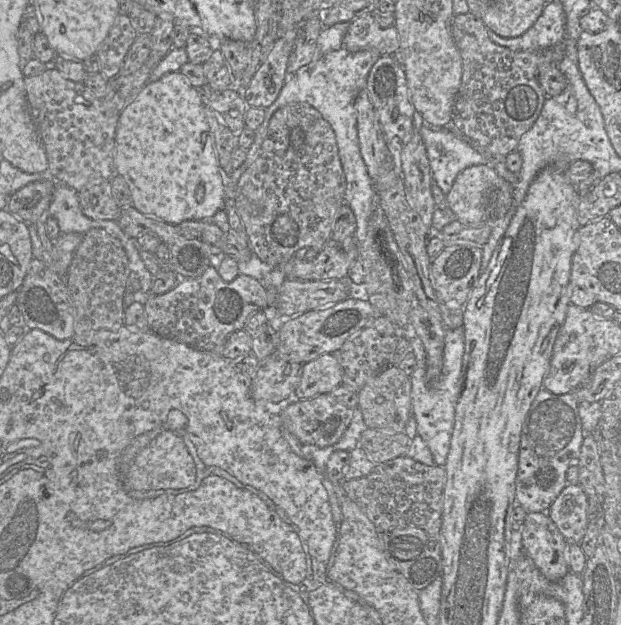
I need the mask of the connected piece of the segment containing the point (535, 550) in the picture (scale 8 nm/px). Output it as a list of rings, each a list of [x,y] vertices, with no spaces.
[[[547,512],[527,513],[521,533],[521,548],[549,581],[562,579],[569,571],[568,543]]]

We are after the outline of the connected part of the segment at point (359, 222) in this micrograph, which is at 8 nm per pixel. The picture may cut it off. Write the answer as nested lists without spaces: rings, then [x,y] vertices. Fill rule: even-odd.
[[[341,47],[338,50],[335,51],[331,51],[328,52],[324,55],[320,55],[319,58],[317,60],[313,60],[310,64],[308,64],[307,66],[304,66],[302,68],[300,68],[296,73],[289,75],[285,84],[283,85],[279,96],[277,97],[277,99],[274,101],[273,104],[271,104],[268,108],[265,109],[266,113],[265,113],[265,118],[263,123],[259,126],[259,128],[255,131],[255,139],[253,144],[251,145],[251,147],[247,150],[247,155],[246,155],[246,159],[243,162],[243,164],[238,167],[236,170],[234,170],[233,172],[231,172],[229,175],[227,173],[223,173],[223,182],[225,185],[225,189],[226,189],[226,199],[234,199],[236,197],[236,186],[237,183],[241,177],[241,175],[244,173],[244,171],[246,171],[248,169],[248,167],[255,161],[256,157],[258,156],[258,153],[260,151],[260,148],[266,138],[267,135],[267,131],[268,131],[268,126],[270,123],[270,119],[271,117],[274,115],[274,113],[281,107],[291,104],[291,103],[307,103],[311,106],[313,106],[315,109],[317,109],[322,117],[331,125],[334,133],[335,133],[335,137],[336,137],[336,143],[337,143],[337,147],[338,147],[338,155],[339,155],[339,159],[341,161],[342,164],[342,169],[345,175],[345,179],[346,179],[346,189],[345,189],[345,193],[344,193],[344,202],[347,203],[350,208],[352,209],[354,215],[355,215],[355,219],[356,219],[356,231],[355,231],[355,239],[358,242],[358,258],[359,258],[359,252],[360,252],[360,246],[362,246],[365,236],[366,236],[366,232],[367,232],[367,223],[368,223],[368,219],[374,209],[374,203],[376,202],[376,190],[374,188],[373,182],[368,174],[367,171],[367,167],[365,165],[365,162],[363,160],[362,154],[361,154],[361,150],[360,150],[360,144],[359,144],[359,139],[358,139],[358,131],[357,131],[357,114],[356,114],[356,108],[355,108],[355,101],[356,98],[358,96],[358,94],[360,93],[361,90],[366,88],[366,82],[367,82],[367,77],[369,75],[369,72],[371,71],[373,65],[377,62],[377,60],[381,57],[382,55],[380,55],[380,53],[377,50],[372,50],[372,49],[368,49],[368,50],[361,50],[358,52],[350,52],[348,50],[346,50],[345,48]]]

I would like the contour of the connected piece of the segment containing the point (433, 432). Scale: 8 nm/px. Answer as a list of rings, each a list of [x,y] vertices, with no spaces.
[[[463,328],[446,330],[442,374],[438,382],[433,386],[429,386],[426,381],[426,353],[422,341],[412,335],[411,331],[405,331],[404,337],[409,339],[410,350],[414,353],[416,358],[416,369],[410,376],[410,381],[412,416],[414,416],[416,420],[417,434],[429,448],[435,464],[439,467],[443,467],[450,450],[456,404],[463,388],[463,356],[465,342]]]

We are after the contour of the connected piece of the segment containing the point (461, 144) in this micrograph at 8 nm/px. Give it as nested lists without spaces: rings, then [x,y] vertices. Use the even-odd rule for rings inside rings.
[[[417,119],[416,131],[425,144],[432,179],[445,196],[462,170],[487,164],[472,145],[446,128],[431,128]]]

